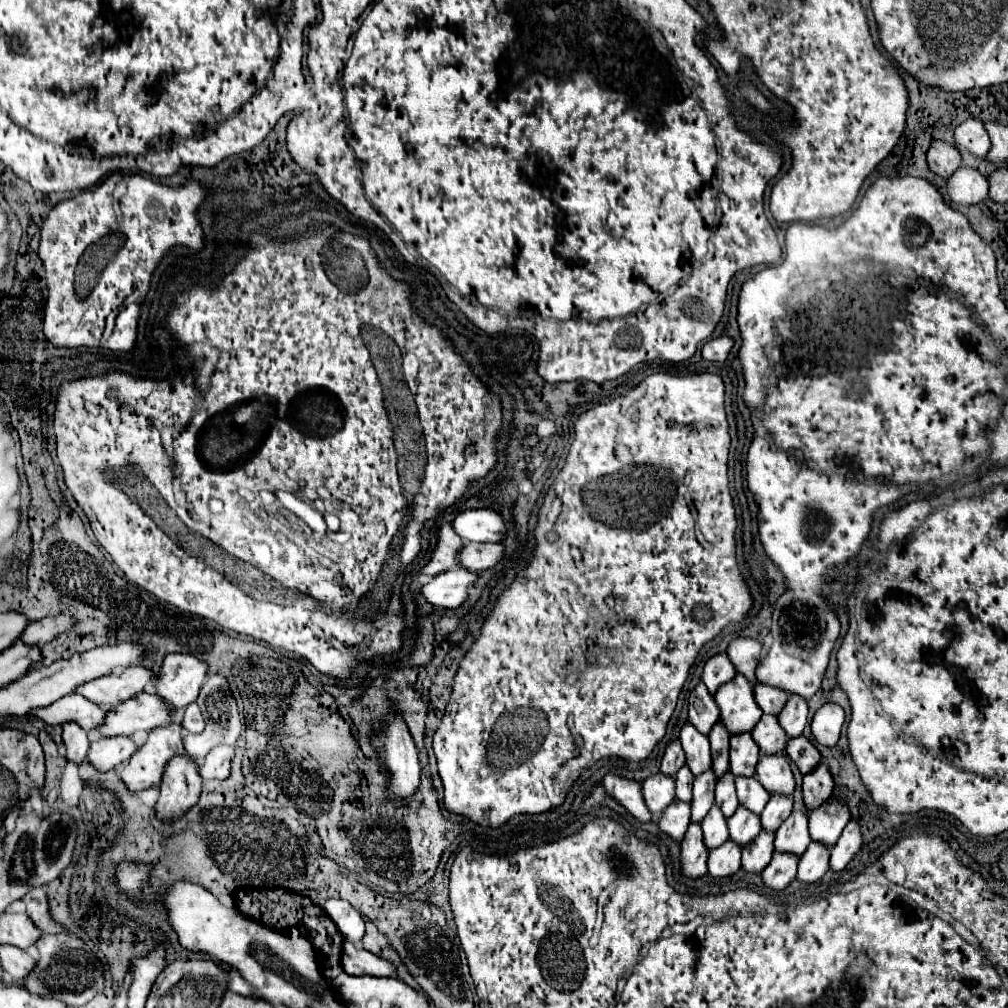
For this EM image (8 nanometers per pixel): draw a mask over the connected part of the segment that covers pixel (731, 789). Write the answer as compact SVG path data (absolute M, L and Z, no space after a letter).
M725 773L719 781L717 781L717 789L715 789L715 805L721 807L721 813L729 819L735 809L739 807L737 795L735 795L735 783L733 783L733 775Z

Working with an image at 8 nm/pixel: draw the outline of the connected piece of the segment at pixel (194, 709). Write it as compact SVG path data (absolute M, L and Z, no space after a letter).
M191 703L191 705L185 709L181 725L183 725L183 729L187 729L187 731L191 731L191 733L201 733L201 731L203 731L205 721L203 721L201 711L199 711L199 707L197 707L195 703Z

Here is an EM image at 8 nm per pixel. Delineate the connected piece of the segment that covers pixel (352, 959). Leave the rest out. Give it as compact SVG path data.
M351 941L343 943L343 953L341 953L341 969L347 975L375 975L375 977L395 977L395 967L365 951L363 947L355 947Z

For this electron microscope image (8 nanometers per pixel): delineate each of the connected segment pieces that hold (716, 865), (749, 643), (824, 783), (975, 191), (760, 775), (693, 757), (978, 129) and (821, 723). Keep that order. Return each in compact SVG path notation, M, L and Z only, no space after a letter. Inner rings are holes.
M731 841L723 843L721 847L713 849L707 859L707 873L717 879L733 877L741 867L741 847L733 845Z
M739 637L735 639L729 649L727 649L727 655L729 655L729 661L733 663L735 671L737 673L743 673L747 679L753 681L753 685L757 683L755 679L755 669L757 669L757 663L761 661L761 655L763 655L763 647L759 641L755 639L747 639L747 637Z
M819 765L813 769L813 773L803 777L803 801L807 811L817 809L827 799L831 799L833 793L833 777L829 775L829 769L825 765Z
M959 167L947 179L947 193L957 205L975 205L987 197L989 183L987 179L969 167Z
M777 753L777 755L763 755L757 763L757 771L755 777L759 779L759 783L773 795L791 795L795 789L795 779L793 773L789 769L787 757Z
M687 723L681 729L679 735L681 747L685 751L685 765L689 767L689 771L693 773L693 777L705 773L711 767L711 747L709 747L709 739L705 735L701 735L691 723Z
M967 119L965 123L961 123L955 129L953 137L955 137L955 145L965 147L975 157L985 157L991 147L991 139L985 131L985 125L975 119Z
M825 703L815 713L813 723L811 723L811 733L813 733L815 741L825 745L825 747L837 745L843 721L845 721L843 709L839 705L835 705L835 703Z

